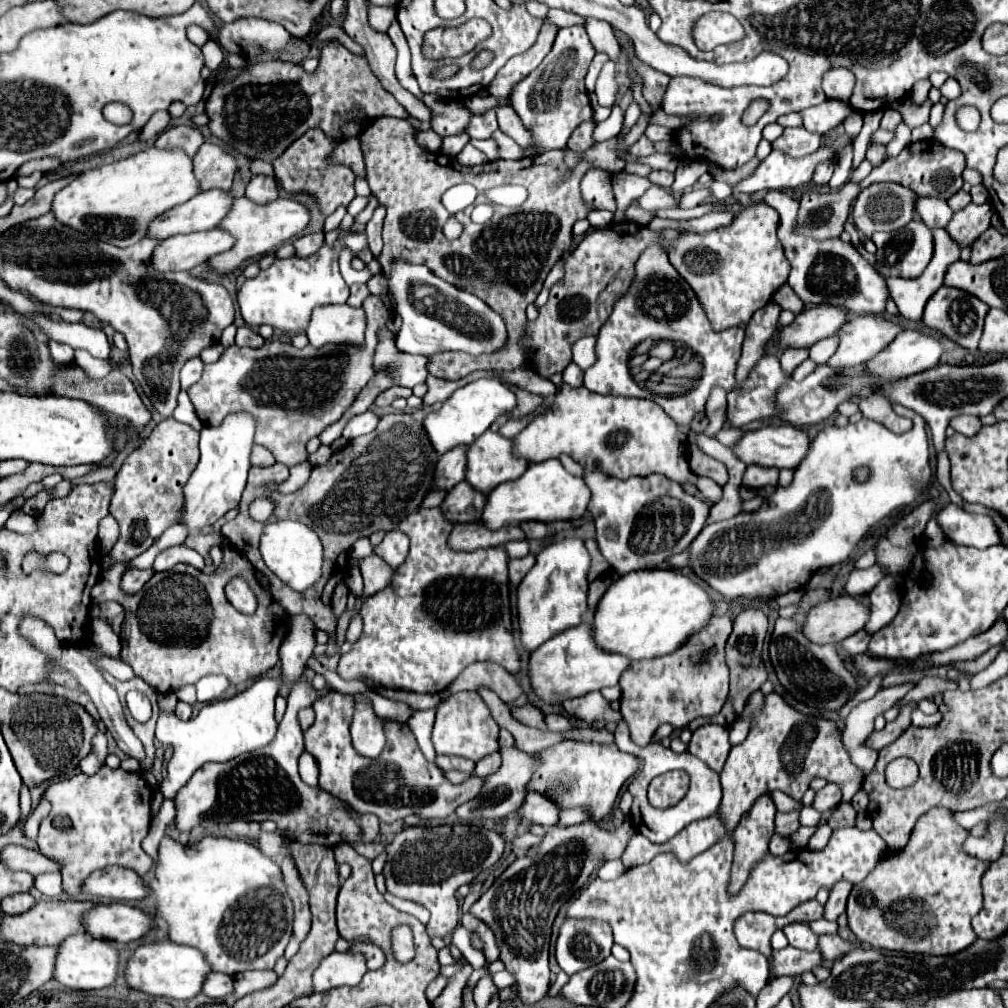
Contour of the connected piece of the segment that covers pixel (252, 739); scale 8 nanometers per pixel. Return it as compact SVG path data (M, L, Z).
M262 677L254 681L252 687L230 699L204 705L200 713L188 721L180 721L176 715L160 713L160 719L156 723L156 735L160 743L174 749L172 759L168 761L168 775L158 785L162 795L166 799L174 799L176 791L204 763L230 761L242 753L268 745L274 739L278 727L278 723L274 721L274 699L278 695L278 689L278 679Z

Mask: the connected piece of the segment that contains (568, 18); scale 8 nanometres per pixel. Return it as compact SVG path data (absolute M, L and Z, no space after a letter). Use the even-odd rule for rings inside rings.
M550 9L546 21L552 23L552 25L556 25L558 29L570 27L570 25L586 25L584 17L578 17L574 13L568 13L568 11L562 11L562 9Z

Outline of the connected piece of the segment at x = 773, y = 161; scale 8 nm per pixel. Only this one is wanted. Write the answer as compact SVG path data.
M842 133L834 139L832 145L806 155L802 159L792 159L786 157L784 153L772 151L760 165L758 169L744 181L736 183L732 187L732 193L756 193L756 191L766 191L766 189L788 189L788 187L802 187L812 181L812 173L818 163L822 163L828 157L836 157L836 153L852 143L852 137Z

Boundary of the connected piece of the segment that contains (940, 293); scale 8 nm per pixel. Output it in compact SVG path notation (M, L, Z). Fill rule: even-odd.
M940 287L926 303L924 309L924 317L922 323L928 329L940 331L944 337L948 337L950 341L954 341L956 345L968 349L968 351L976 351L978 349L978 341L982 335L982 325L984 325L984 317L988 313L988 305L978 301L976 297L970 297L968 293L962 293L960 289L950 289L950 287Z

